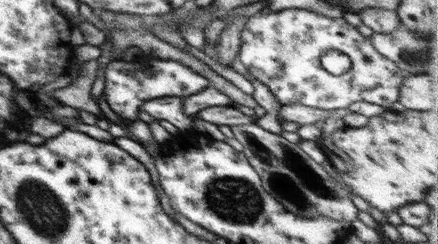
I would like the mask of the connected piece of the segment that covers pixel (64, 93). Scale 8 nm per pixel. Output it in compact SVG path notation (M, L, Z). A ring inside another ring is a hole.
M97 59L84 62L82 72L78 73L76 79L68 86L51 91L52 95L60 101L61 105L70 105L70 107L75 109L84 109L99 118L102 117L103 112L98 106L97 99L93 98L90 93L97 70Z

